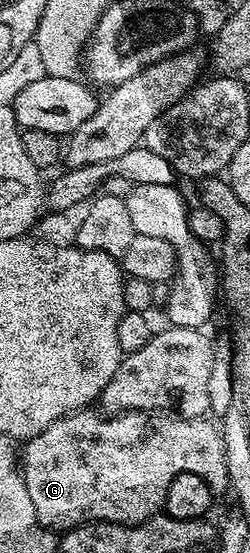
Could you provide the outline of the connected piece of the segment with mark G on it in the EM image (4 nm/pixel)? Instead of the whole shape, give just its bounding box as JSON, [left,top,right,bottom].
[20,407,230,531]

